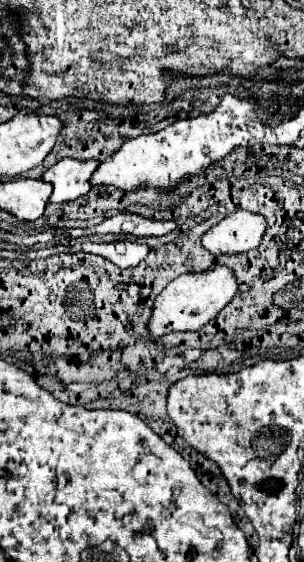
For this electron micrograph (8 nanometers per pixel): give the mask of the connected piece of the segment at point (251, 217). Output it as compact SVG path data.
M237 211L233 215L227 215L215 227L207 229L201 237L201 243L211 255L245 253L259 247L265 227L267 223L263 215Z

